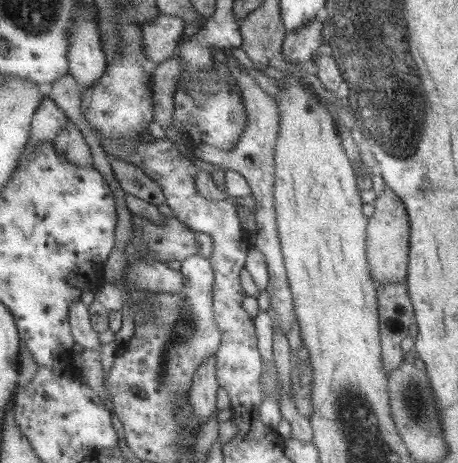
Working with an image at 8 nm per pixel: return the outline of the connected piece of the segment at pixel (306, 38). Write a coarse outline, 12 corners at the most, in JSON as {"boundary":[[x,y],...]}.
{"boundary":[[324,23],[286,34],[280,57],[292,64],[310,61],[323,49]]}

